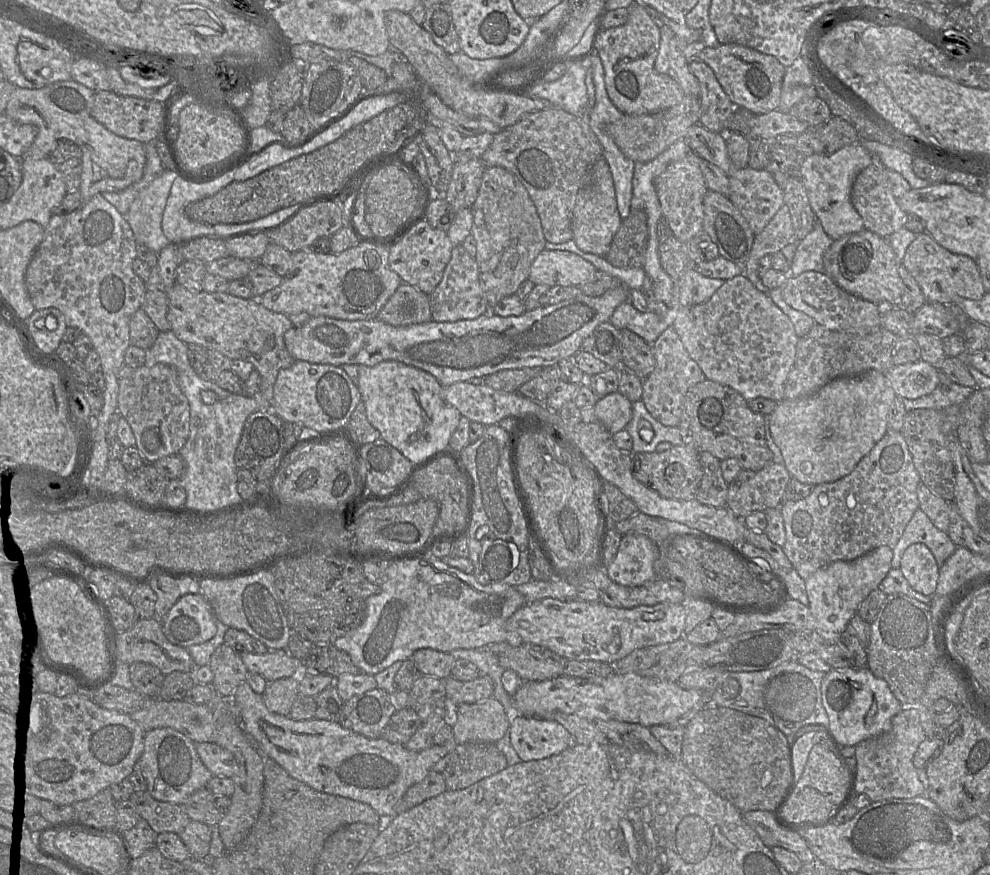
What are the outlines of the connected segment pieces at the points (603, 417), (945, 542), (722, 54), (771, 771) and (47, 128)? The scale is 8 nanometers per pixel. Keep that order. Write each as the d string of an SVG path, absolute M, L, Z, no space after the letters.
M619 392L610 393L597 400L594 412L597 421L613 435L632 419L632 402Z
M920 508L915 511L903 535L892 549L892 568L900 567L903 553L910 545L915 543L922 543L930 549L939 569L957 547L947 533L936 528Z
M740 44L695 46L695 50L688 53L689 61L694 57L713 70L719 84L735 107L743 107L754 115L778 110L786 67L776 57Z
M705 706L688 722L679 759L742 813L767 810L773 814L794 779L787 736L763 718L722 706Z
M59 81L40 89L26 89L15 87L5 109L5 114L20 124L31 124L37 128L37 135L22 155L21 159L38 160L50 157L60 141L71 141L82 151L82 175L79 192L83 202L87 202L96 194L121 191L137 182L143 176L146 155L144 144L134 139L120 137L91 116L94 102L94 92L90 88L74 81Z

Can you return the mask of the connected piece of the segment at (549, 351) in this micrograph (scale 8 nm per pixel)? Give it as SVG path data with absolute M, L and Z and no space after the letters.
M620 285L599 297L581 294L557 304L526 310L520 316L502 317L487 312L476 319L429 321L403 327L391 326L379 320L349 321L325 316L310 317L302 327L291 327L285 332L284 344L295 361L337 367L345 364L372 367L383 361L394 360L424 370L433 375L442 386L449 386L462 381L480 381L501 370L553 366L564 358L574 357L581 351L582 342L594 329L603 322L609 322L615 309L629 301L629 291Z

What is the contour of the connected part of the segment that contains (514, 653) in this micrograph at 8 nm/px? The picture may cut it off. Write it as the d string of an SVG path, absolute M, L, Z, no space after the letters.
M522 643L498 655L498 660L503 668L513 670L523 681L543 681L564 675L565 661L569 659L542 646Z

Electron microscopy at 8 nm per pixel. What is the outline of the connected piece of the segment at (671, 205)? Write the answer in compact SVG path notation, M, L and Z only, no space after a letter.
M690 151L682 160L671 163L655 179L655 188L662 213L674 236L684 243L704 232L703 199L708 188L700 169L700 158L696 153Z

